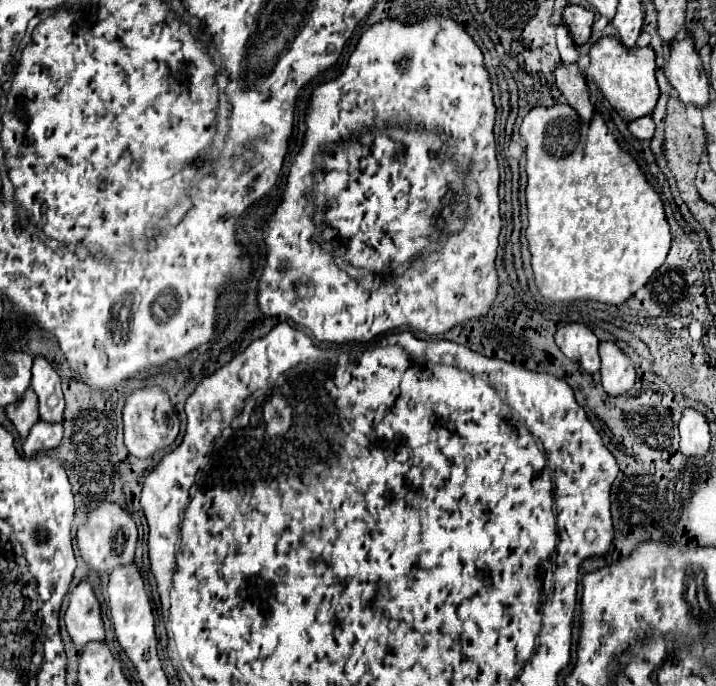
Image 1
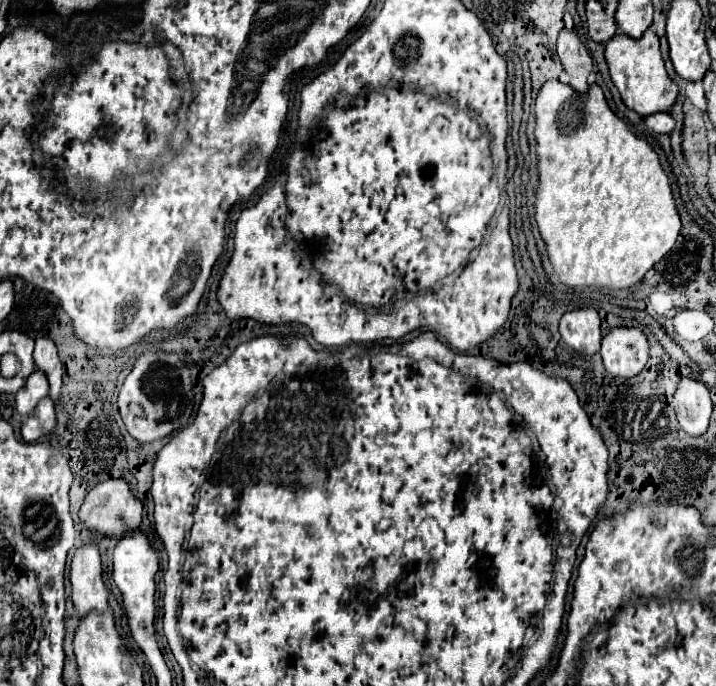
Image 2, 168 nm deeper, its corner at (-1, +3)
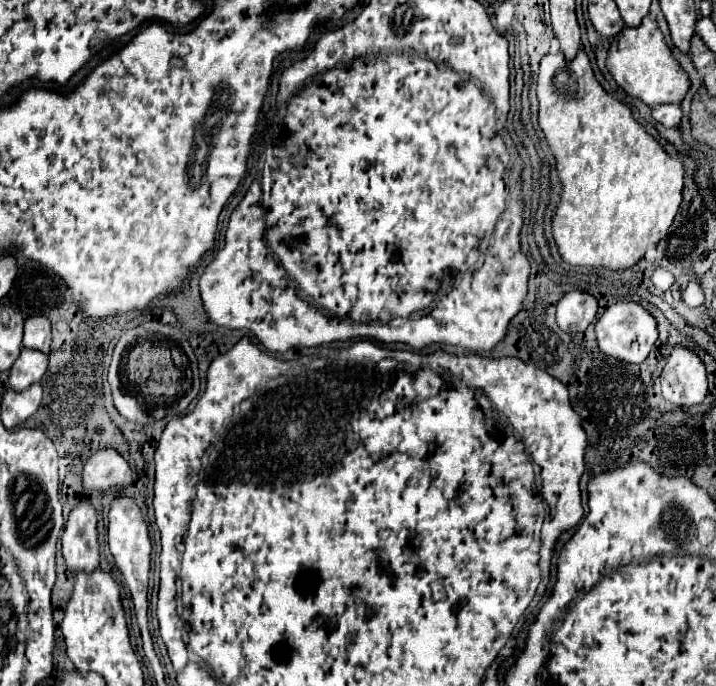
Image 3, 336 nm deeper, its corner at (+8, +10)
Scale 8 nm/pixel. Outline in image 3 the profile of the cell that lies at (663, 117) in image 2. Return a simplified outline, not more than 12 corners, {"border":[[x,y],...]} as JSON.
{"border":[[679,104],[655,106],[653,118],[663,126],[679,126],[683,112]]}

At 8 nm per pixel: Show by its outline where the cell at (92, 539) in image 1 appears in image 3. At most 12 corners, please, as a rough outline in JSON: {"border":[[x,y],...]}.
{"border":[[115,448],[95,450],[83,466],[89,492],[125,492],[131,468]]}

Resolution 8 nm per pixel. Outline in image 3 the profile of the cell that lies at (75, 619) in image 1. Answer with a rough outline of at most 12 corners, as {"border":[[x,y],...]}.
{"border":[[81,500],[63,530],[69,572],[99,566],[97,516]]}

